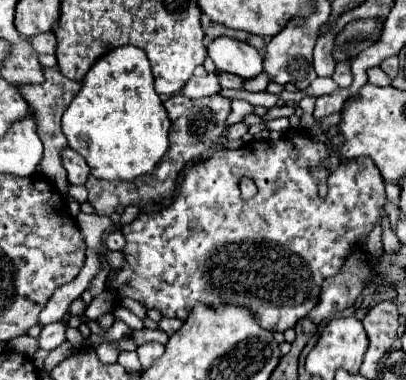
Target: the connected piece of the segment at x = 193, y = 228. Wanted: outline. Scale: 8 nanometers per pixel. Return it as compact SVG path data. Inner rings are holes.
M288 130L280 140L252 140L244 146L240 146L238 150L220 150L220 154L216 154L214 158L202 160L198 164L192 166L192 170L184 176L182 186L176 194L176 198L172 200L172 204L168 208L162 210L148 210L148 212L140 212L130 224L126 224L122 228L124 238L126 238L126 264L124 268L120 268L120 272L116 274L116 278L112 280L112 294L124 298L130 296L138 302L142 302L146 308L158 308L162 312L162 316L168 318L180 318L186 320L190 310L194 308L196 302L204 302L204 304L242 304L242 306L250 306L250 310L254 310L258 314L258 322L262 322L262 326L266 326L266 330L272 332L284 332L288 328L294 328L298 320L302 320L304 316L308 316L308 312L318 304L320 298L320 288L322 282L330 276L336 276L344 262L348 260L348 256L352 252L362 252L368 256L370 266L376 266L384 254L384 246L382 246L382 218L386 216L384 204L386 204L386 190L384 190L384 180L382 174L378 170L378 166L374 164L372 158L368 156L360 156L354 160L344 160L340 162L334 170L330 170L326 184L328 184L328 196L326 198L318 198L318 180L312 176L312 168L328 168L326 158L330 158L330 150L324 142L314 142L306 132L302 130ZM242 176L250 176L256 186L258 186L258 194L252 200L242 200L240 198L240 188L238 182Z

